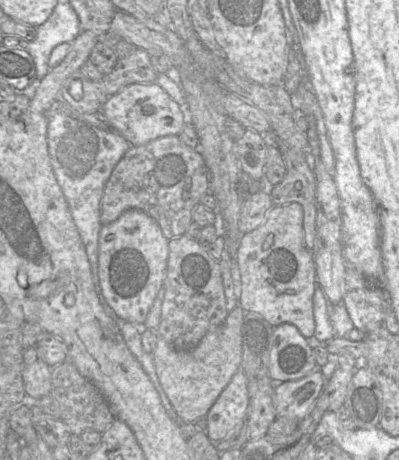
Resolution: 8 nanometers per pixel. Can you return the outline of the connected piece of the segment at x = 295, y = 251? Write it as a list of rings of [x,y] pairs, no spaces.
[[[299,203],[273,205],[258,228],[242,235],[235,264],[241,280],[239,305],[245,312],[258,313],[274,327],[293,324],[305,338],[314,336],[313,298],[318,283],[313,253],[304,243]]]

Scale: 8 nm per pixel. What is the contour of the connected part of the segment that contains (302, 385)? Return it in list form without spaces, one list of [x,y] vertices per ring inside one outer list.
[[[317,369],[301,379],[275,383],[277,416],[302,420],[325,389],[326,380]]]

